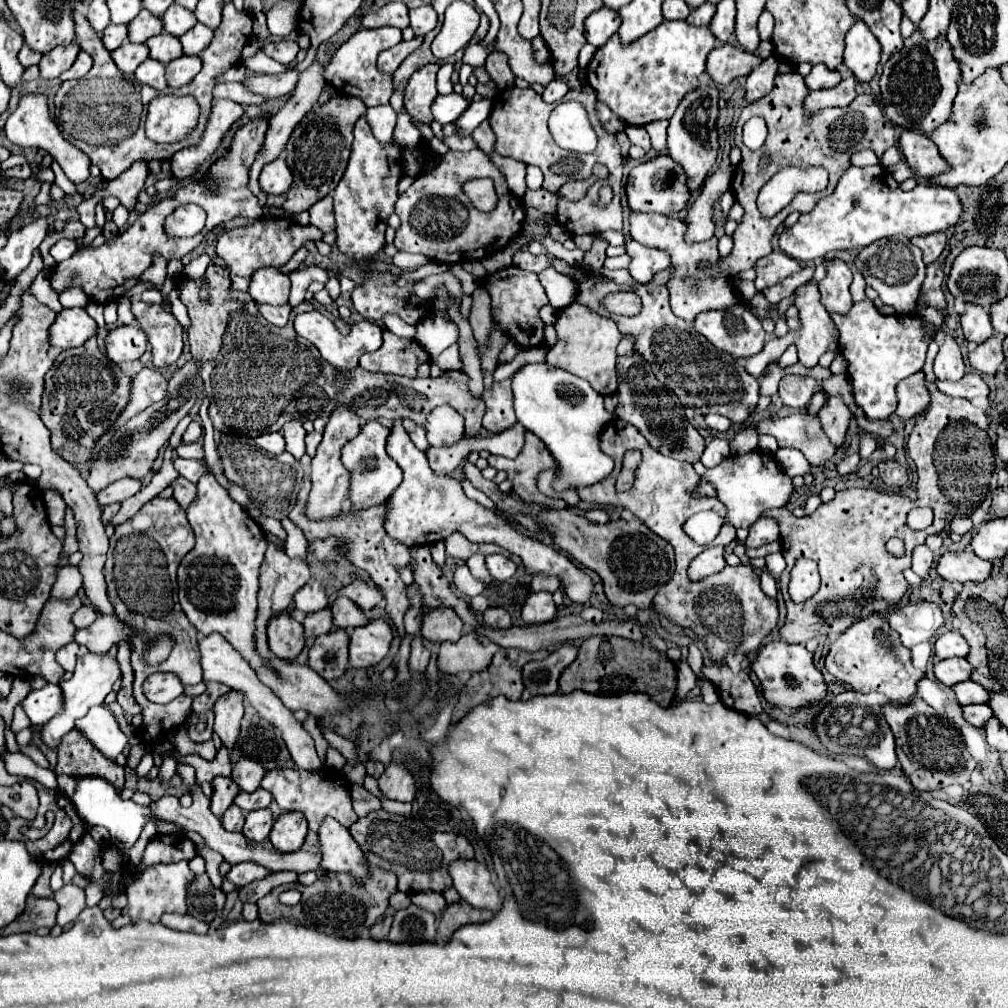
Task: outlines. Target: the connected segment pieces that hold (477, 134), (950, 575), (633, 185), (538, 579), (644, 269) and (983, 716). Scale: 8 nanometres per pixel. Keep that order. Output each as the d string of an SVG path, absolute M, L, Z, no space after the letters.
M483 121L475 131L473 131L473 139L477 143L477 147L481 147L485 153L493 151L493 143L495 143L495 135L491 131L489 121Z
M957 551L957 553L943 553L935 565L935 571L941 579L947 581L983 581L991 573L991 563L979 559L973 551Z
M659 155L653 157L641 165L637 165L627 179L627 199L629 199L629 207L631 211L653 211L653 213L661 213L661 215L671 215L681 211L687 201L689 201L689 187L687 187L687 175L683 171L683 167L673 161L669 155Z
M539 573L539 575L533 575L531 579L531 591L557 591L561 589L561 583L555 575L545 575L545 573Z
M627 241L625 247L627 247L627 253L631 257L631 265L627 269L633 275L633 279L639 281L639 283L649 283L651 277L657 271L671 265L671 259L669 259L667 251L653 249L653 247L643 247L637 241Z
M965 705L963 707L963 719L971 723L973 727L983 727L989 717L993 717L993 711L987 705Z

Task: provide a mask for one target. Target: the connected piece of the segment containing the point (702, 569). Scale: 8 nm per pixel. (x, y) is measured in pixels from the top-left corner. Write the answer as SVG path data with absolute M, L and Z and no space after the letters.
M707 547L691 565L689 575L693 579L705 579L725 567L725 549L723 547Z

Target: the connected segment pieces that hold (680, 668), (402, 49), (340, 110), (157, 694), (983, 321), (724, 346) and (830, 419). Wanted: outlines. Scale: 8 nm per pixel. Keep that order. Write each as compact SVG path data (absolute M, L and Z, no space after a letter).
M681 661L679 665L677 665L677 675L679 675L679 687L677 687L677 691L675 691L675 695L677 695L677 699L681 697L687 697L687 693L697 685L697 677L695 677L695 673L691 671L691 667L689 667L689 663L687 661Z
M413 37L411 41L401 41L395 47L379 53L379 67L385 73L395 73L395 69L401 65L401 61L413 53L423 43L423 37Z
M337 95L325 105L315 105L315 111L307 113L307 117L295 127L287 143L287 165L293 171L295 179L281 207L285 213L295 215L307 211L337 187L351 153L353 125L365 111L367 107L357 97L347 99L347 95Z
M155 673L143 683L145 696L151 702L167 704L184 692L177 675L171 673Z
M967 303L967 309L961 315L961 327L963 327L965 339L971 343L983 343L993 335L989 313L975 303Z
M745 305L699 313L693 325L697 333L731 357L751 357L765 347L765 329Z
M829 397L827 405L821 407L821 411L819 411L819 417L821 417L823 429L827 431L827 437L831 439L831 443L835 443L839 447L845 439L849 421L853 417L849 407L843 403L843 397Z

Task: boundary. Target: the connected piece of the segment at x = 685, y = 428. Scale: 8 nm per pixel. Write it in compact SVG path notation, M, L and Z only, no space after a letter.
M639 353L617 357L617 375L619 375L619 389L617 389L619 405L615 409L615 415L635 425L641 431L641 435L647 439L649 447L659 451L661 455L675 457L687 463L699 461L705 449L703 437L691 423L685 423L685 409L679 397L657 381L647 359L643 359L643 355Z

